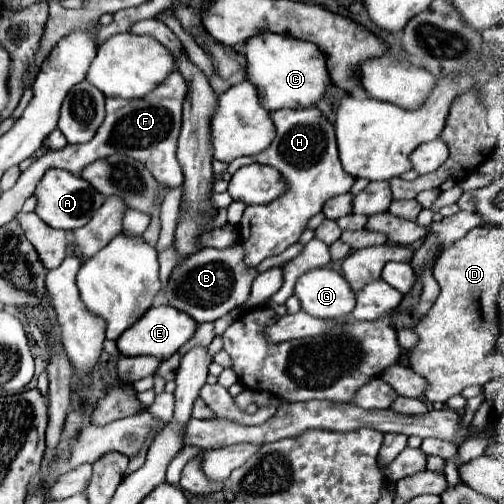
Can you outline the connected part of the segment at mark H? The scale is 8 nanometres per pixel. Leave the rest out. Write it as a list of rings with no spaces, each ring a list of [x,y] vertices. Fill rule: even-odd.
[[[318,108],[276,110],[270,116],[276,124],[276,138],[264,152],[256,156],[256,160],[260,164],[274,166],[290,182],[290,190],[270,204],[246,206],[238,224],[240,242],[246,252],[246,266],[258,266],[264,258],[280,254],[290,244],[298,242],[306,222],[322,210],[324,202],[332,196],[346,194],[354,184],[354,178],[342,170],[334,126]]]

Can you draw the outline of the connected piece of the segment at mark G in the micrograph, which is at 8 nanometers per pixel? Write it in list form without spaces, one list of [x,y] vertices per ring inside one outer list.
[[[316,268],[300,276],[294,296],[306,314],[326,320],[346,318],[356,306],[356,296],[346,278],[330,268]]]

